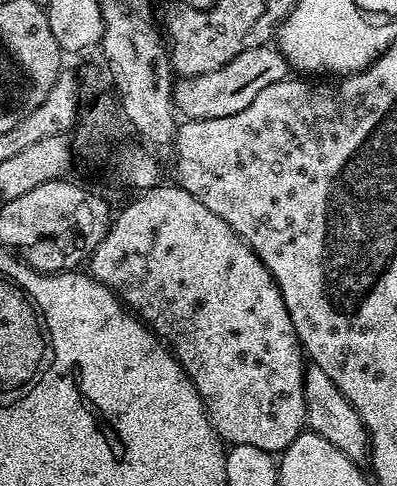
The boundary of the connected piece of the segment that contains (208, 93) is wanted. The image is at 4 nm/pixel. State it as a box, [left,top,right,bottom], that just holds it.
[172,46,289,120]

